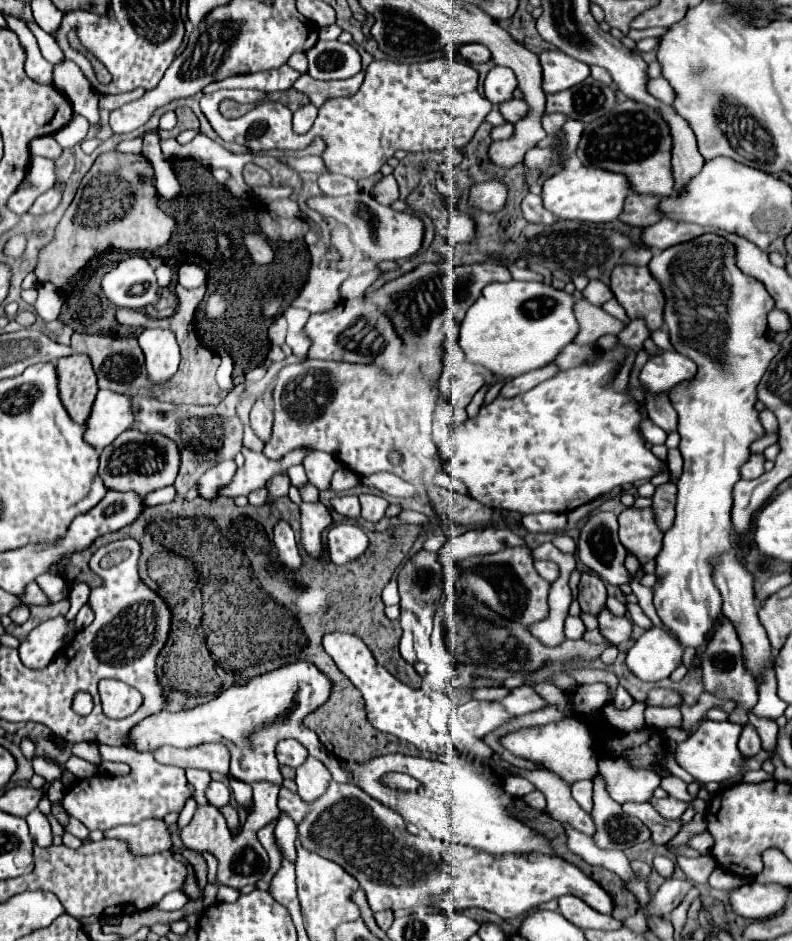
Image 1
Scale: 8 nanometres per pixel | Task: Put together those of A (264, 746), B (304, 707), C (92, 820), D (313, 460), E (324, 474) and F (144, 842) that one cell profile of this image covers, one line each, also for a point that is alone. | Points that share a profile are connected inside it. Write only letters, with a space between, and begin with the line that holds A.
A B
C
D E
F

